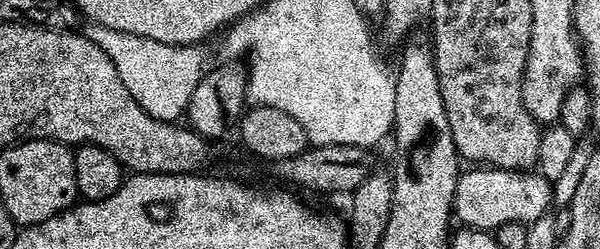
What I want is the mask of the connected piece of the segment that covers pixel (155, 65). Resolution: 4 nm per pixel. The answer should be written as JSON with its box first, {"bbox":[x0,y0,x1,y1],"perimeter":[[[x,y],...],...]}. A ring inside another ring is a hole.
{"bbox":[82,22,210,122],"perimeter":[[[91,22],[85,25],[82,35],[94,42],[94,46],[106,50],[110,62],[114,62],[114,70],[118,70],[118,78],[122,78],[126,90],[130,90],[130,98],[134,98],[134,102],[138,102],[150,118],[176,122],[185,115],[190,94],[210,64],[203,47],[173,46],[166,42],[154,42],[154,38],[110,30],[110,26]]]}

